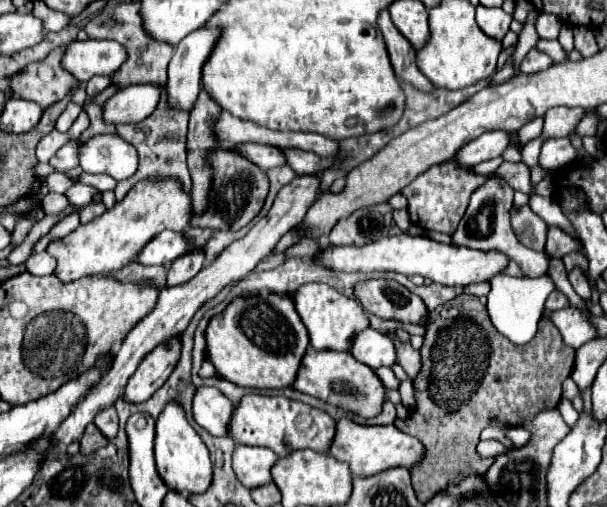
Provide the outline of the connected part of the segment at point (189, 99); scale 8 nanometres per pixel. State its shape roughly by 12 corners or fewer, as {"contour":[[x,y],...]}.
{"contour":[[200,28],[168,66],[168,106],[190,112],[200,94],[200,66],[218,30]]}

